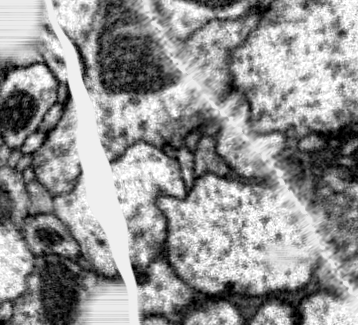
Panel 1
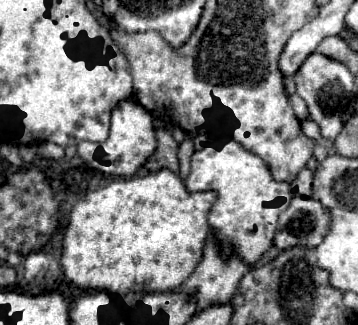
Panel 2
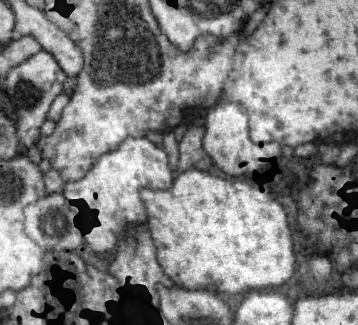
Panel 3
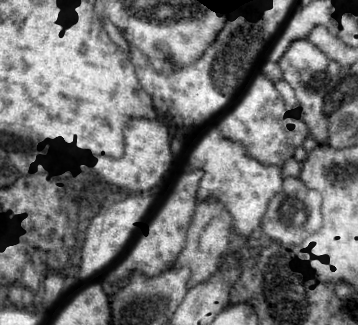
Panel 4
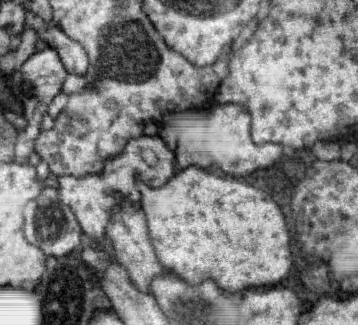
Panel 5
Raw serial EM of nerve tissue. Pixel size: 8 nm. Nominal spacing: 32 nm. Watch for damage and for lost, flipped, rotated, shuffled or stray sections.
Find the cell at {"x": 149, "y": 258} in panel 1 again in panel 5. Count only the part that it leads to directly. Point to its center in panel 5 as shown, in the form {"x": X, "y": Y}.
{"x": 90, "y": 198}

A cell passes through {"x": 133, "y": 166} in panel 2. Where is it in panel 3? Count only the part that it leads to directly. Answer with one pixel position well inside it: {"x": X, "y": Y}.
{"x": 226, "y": 139}

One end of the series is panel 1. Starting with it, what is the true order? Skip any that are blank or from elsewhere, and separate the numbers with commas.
1, 2, 3, 4, 5

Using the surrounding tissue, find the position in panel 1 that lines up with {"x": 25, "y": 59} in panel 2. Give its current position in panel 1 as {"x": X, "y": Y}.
{"x": 342, "y": 48}

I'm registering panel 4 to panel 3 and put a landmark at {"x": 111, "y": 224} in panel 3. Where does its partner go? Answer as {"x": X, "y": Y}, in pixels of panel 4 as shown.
{"x": 231, "y": 210}

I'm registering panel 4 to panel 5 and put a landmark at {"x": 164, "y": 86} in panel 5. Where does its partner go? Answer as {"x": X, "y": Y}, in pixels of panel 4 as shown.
{"x": 208, "y": 100}

